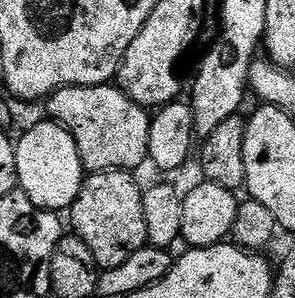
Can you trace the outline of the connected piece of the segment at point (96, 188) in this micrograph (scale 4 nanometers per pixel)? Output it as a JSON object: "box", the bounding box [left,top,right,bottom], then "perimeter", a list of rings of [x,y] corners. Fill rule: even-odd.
{"box":[69,169,148,268],"perimeter":[[[127,169],[93,171],[83,180],[81,193],[69,209],[74,234],[79,235],[93,252],[100,268],[121,265],[134,251],[148,246],[143,208],[144,188]]]}

